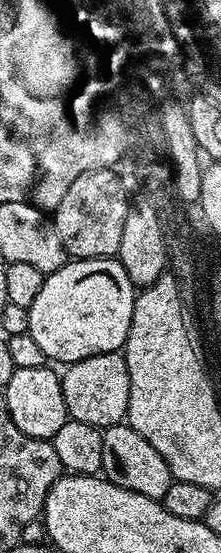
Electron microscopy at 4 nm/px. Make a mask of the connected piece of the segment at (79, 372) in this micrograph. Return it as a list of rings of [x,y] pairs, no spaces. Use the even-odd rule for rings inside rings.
[[[121,352],[105,353],[104,355],[92,355],[88,359],[80,359],[65,366],[66,373],[61,374],[62,390],[64,391],[64,403],[67,414],[73,420],[80,423],[88,423],[92,427],[103,430],[109,425],[121,425],[127,420],[128,411],[128,363]]]

